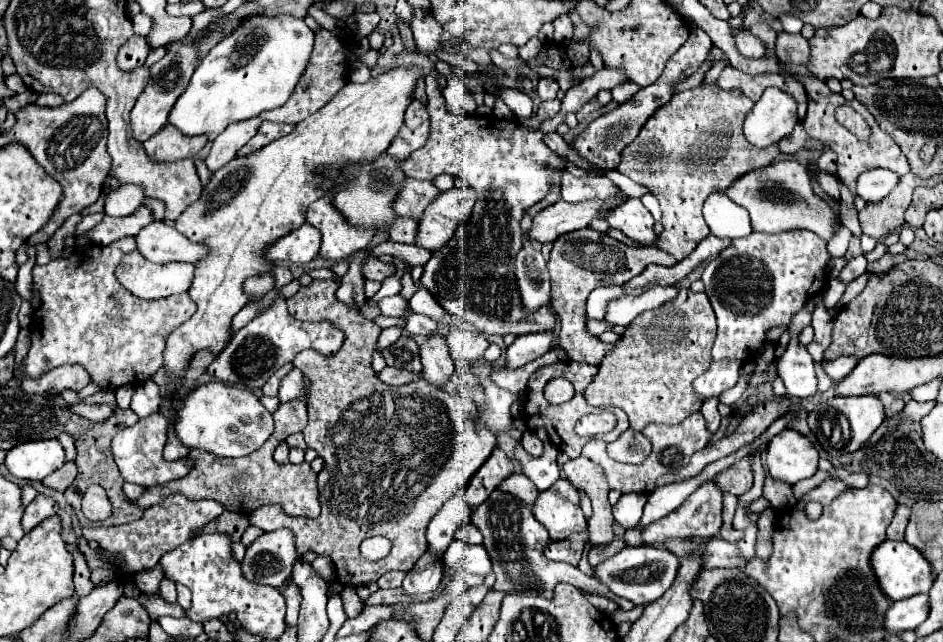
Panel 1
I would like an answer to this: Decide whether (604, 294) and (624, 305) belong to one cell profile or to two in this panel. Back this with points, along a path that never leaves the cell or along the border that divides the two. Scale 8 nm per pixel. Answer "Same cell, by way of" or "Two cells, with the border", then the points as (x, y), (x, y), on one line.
Two cells, with the border (604, 318), (607, 302), (609, 300), (624, 295), (640, 296), (642, 293)

